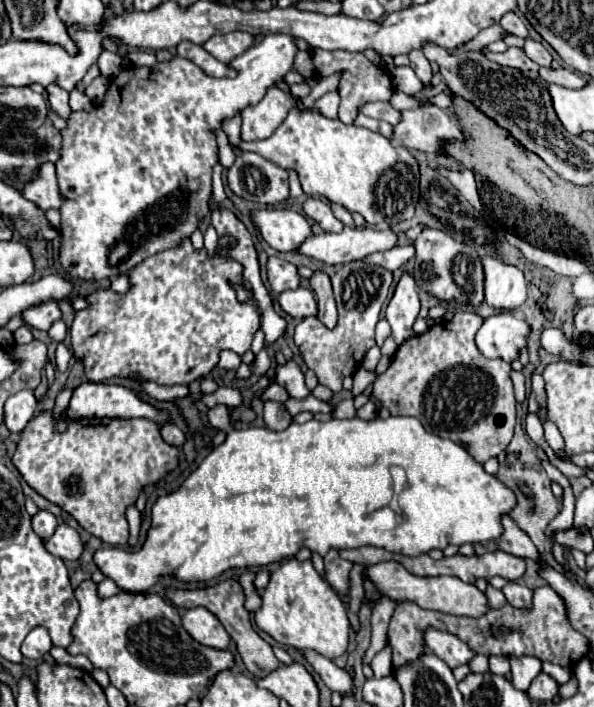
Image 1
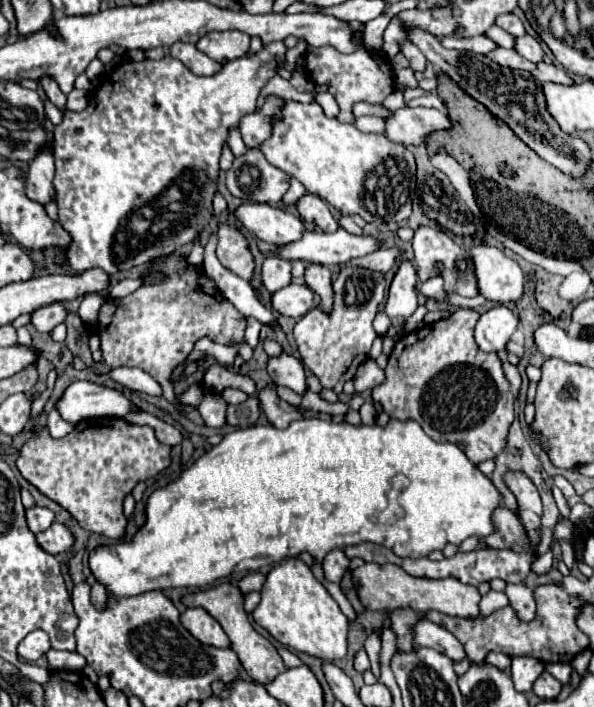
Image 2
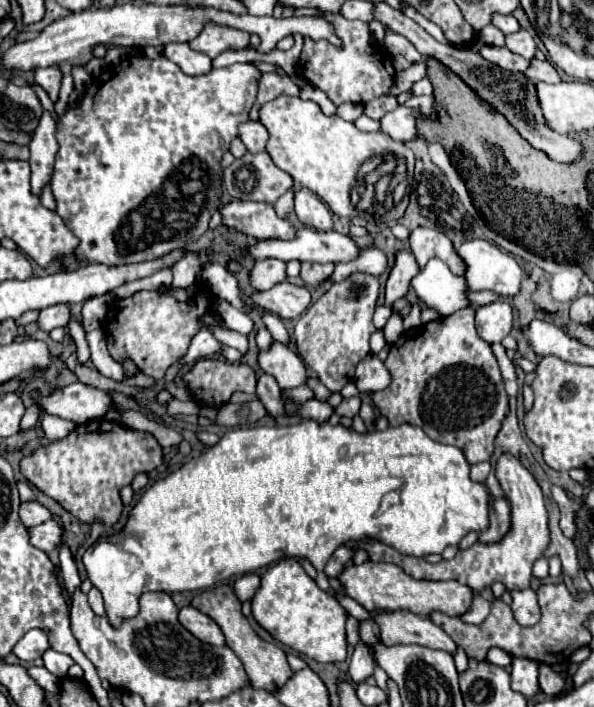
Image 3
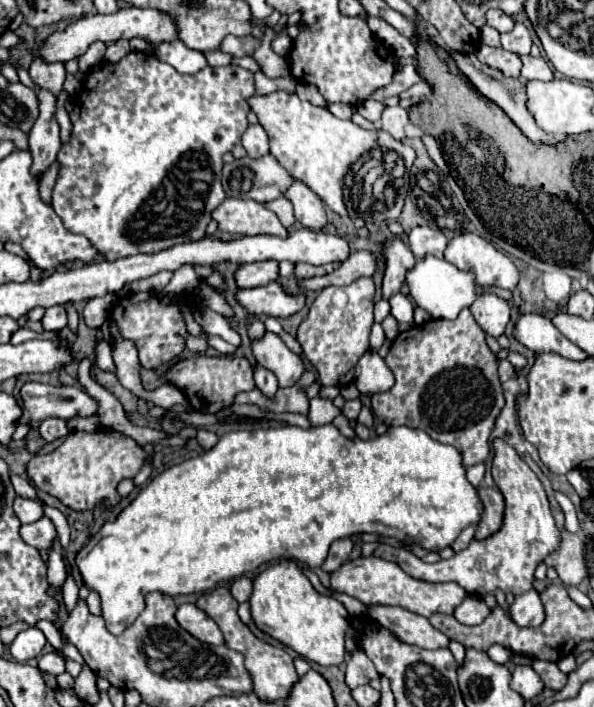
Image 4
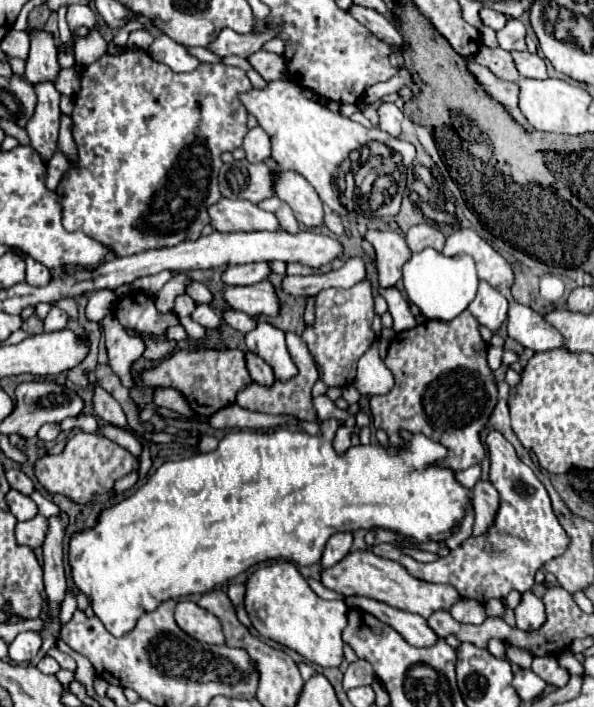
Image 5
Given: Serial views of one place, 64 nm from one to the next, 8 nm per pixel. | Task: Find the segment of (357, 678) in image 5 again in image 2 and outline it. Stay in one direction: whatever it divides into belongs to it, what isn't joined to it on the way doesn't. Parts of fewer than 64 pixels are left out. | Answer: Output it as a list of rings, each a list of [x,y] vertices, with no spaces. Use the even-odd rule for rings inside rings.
[[[364,648],[356,652],[354,668],[356,668],[356,672],[360,672],[360,674],[364,674],[366,670],[370,670],[370,660],[368,660],[368,654],[366,654],[366,650],[364,650]]]

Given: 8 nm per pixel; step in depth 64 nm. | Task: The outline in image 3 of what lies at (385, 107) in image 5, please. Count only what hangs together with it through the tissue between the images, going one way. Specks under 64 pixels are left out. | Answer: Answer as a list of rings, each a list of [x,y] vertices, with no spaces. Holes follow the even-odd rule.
[[[396,106],[392,112],[386,112],[380,120],[380,128],[392,136],[394,140],[408,142],[416,138],[416,110],[410,110],[406,106]]]

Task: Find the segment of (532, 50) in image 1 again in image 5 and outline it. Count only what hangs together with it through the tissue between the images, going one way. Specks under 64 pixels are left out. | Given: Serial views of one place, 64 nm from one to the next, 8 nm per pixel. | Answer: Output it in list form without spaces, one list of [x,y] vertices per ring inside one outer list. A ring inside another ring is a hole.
[[[508,18],[508,24],[496,32],[496,38],[502,50],[526,50],[524,36],[526,36],[524,24],[514,18]]]

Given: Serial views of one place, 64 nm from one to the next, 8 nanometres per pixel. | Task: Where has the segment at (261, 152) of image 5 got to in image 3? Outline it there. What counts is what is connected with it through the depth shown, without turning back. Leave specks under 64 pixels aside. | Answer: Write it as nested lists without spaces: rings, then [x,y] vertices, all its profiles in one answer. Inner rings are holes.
[[[244,122],[240,126],[240,140],[248,148],[248,152],[266,152],[266,142],[268,142],[268,132],[260,122]]]

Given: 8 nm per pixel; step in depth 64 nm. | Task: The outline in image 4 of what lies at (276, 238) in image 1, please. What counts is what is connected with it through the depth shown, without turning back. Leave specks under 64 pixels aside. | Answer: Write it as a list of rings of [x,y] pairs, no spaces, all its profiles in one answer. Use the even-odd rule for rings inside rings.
[[[226,198],[214,212],[212,220],[216,220],[218,230],[230,234],[274,234],[286,236],[288,230],[280,224],[278,216],[266,210],[260,202]]]

